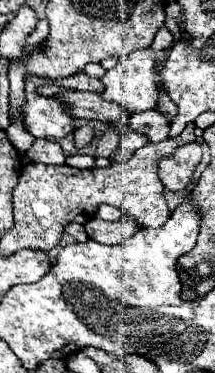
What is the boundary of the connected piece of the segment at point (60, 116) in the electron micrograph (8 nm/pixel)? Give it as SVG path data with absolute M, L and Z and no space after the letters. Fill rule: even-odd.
M38 76L25 78L25 92L27 92L25 128L35 138L55 138L57 140L73 132L75 124L59 100L37 94L37 88L45 83L51 83L51 81Z

